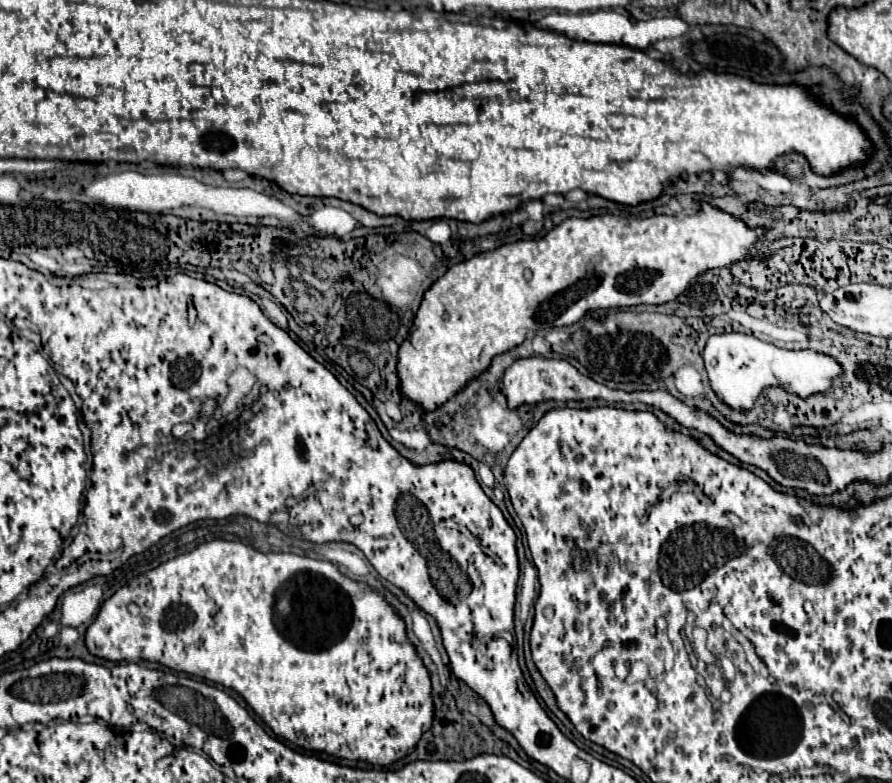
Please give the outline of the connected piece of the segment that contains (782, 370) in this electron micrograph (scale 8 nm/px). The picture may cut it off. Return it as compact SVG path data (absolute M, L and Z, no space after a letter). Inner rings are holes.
M717 334L707 340L703 350L705 368L715 394L735 410L749 410L763 388L783 386L787 392L807 398L817 392L827 392L831 380L841 374L841 366L825 354L813 350L783 350L747 334Z

